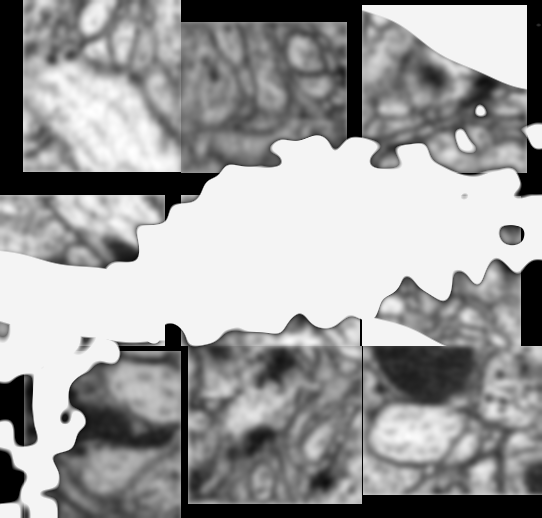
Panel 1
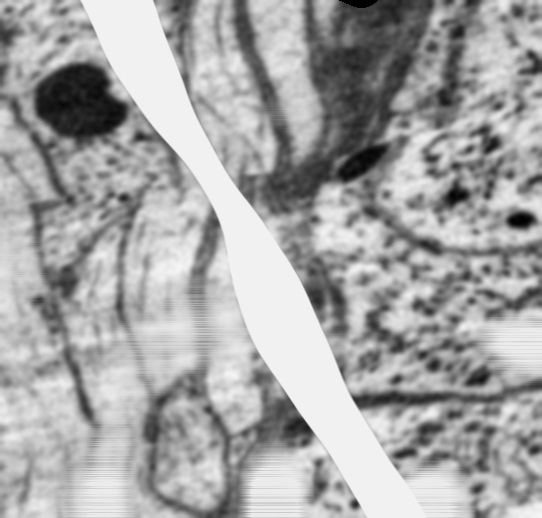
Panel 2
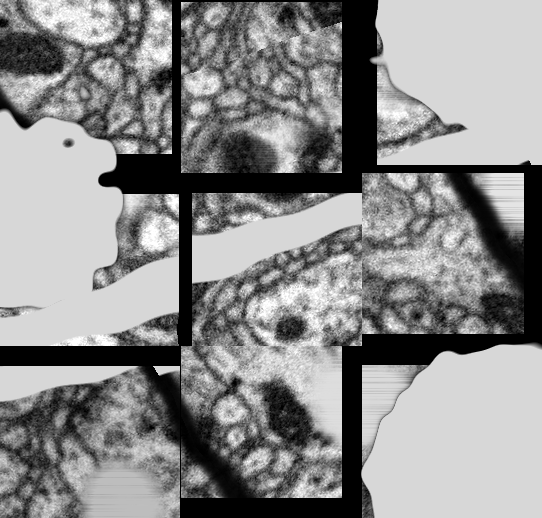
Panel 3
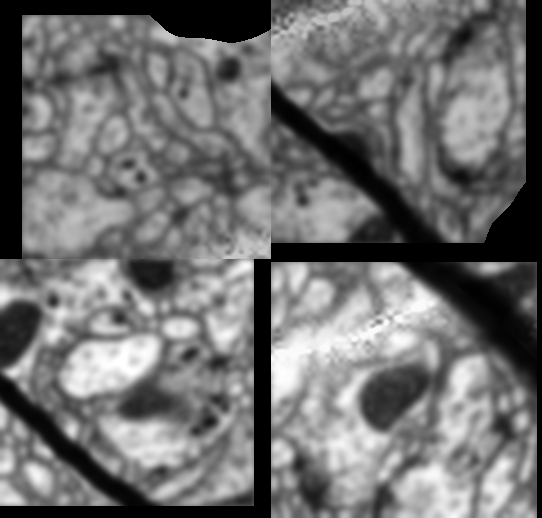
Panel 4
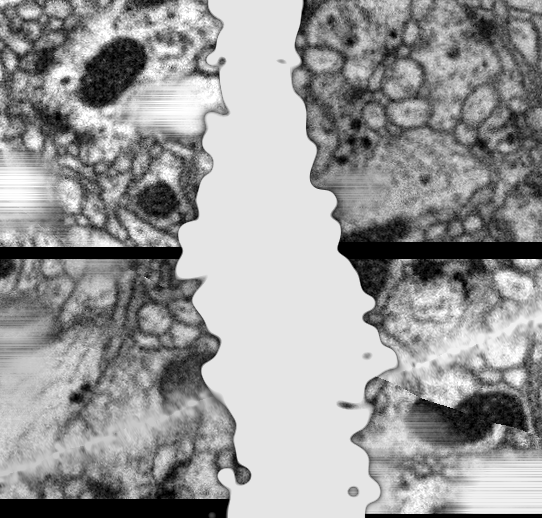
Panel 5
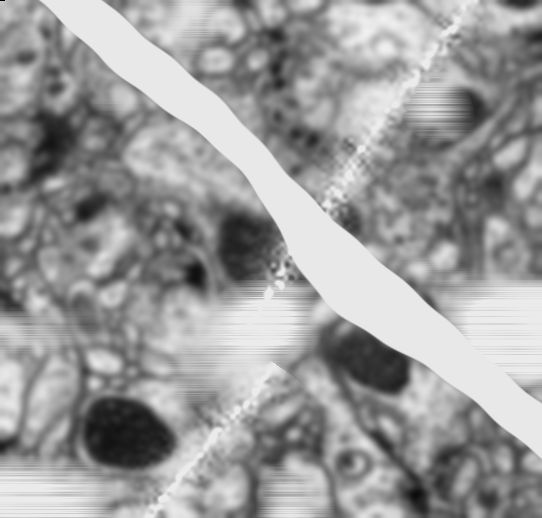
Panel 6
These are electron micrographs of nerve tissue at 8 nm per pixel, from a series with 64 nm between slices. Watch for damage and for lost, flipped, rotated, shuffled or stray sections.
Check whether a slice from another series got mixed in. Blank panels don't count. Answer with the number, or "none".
2

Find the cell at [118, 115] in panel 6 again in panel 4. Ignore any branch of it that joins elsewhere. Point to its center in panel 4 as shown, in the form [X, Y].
[115, 133]

